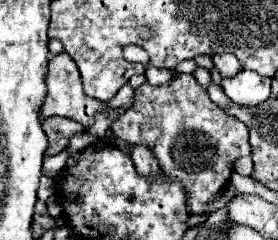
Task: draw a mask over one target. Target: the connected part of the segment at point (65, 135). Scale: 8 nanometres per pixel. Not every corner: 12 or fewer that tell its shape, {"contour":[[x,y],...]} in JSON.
{"contour":[[46,118],[42,128],[50,146],[46,156],[60,154],[82,124],[68,118]]}

